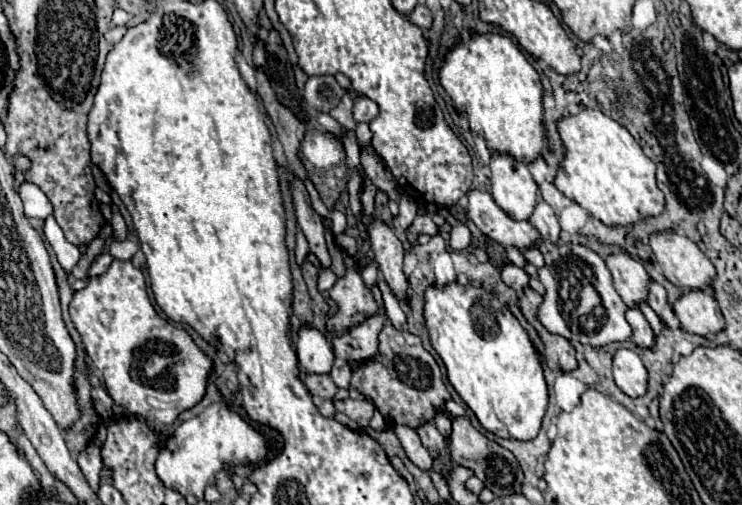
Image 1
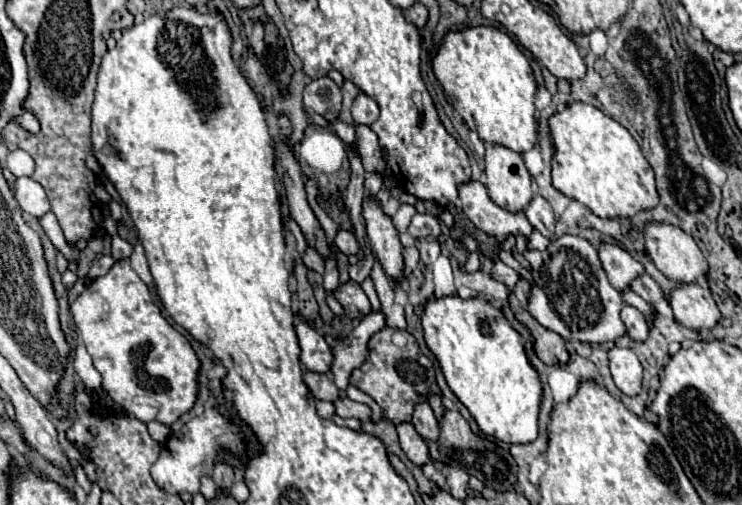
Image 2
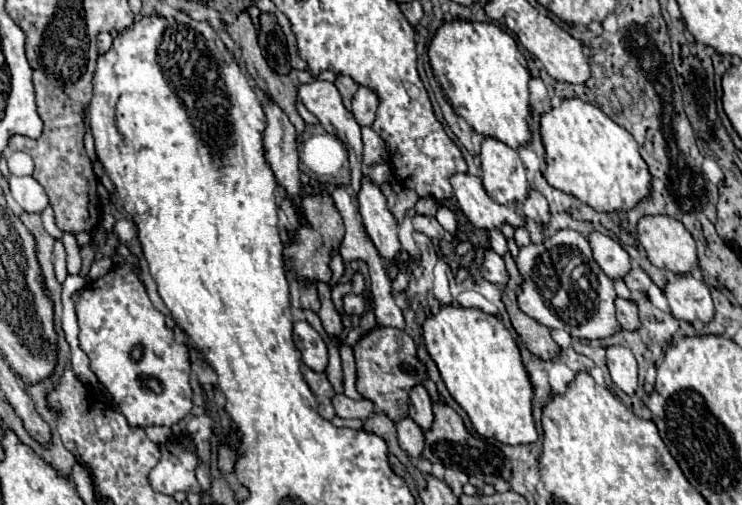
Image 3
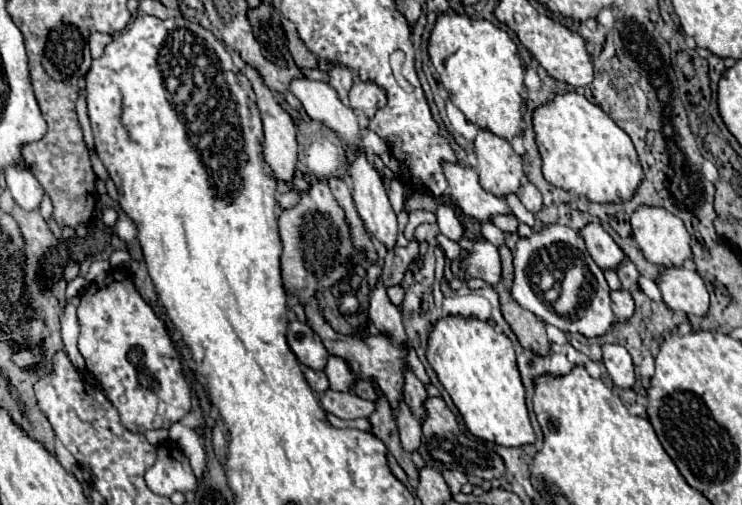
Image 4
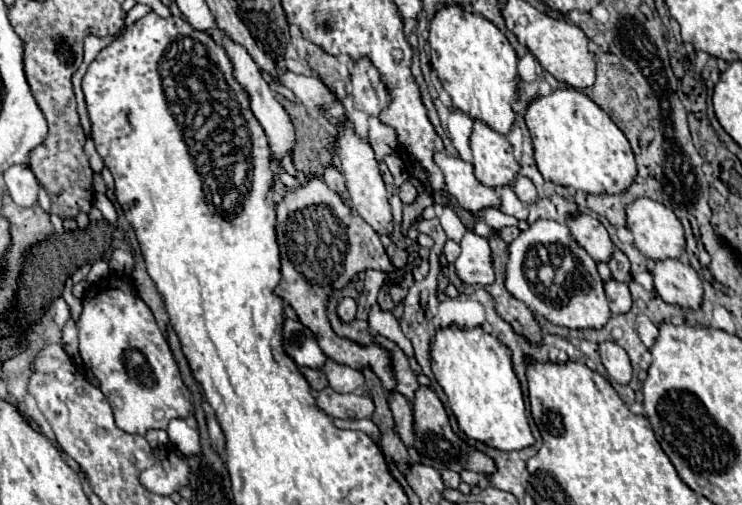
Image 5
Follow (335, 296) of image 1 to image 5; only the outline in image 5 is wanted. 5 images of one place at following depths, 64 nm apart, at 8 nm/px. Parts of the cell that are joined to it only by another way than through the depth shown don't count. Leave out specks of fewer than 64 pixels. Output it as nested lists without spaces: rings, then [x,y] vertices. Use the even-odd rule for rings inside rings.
[[[342,298],[342,302],[338,304],[338,316],[342,322],[350,322],[356,316],[356,300],[354,298]]]

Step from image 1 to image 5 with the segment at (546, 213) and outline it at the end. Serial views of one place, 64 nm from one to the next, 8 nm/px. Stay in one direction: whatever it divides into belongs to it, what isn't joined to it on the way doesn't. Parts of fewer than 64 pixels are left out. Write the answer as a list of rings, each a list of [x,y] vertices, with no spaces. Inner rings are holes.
[[[518,176],[512,190],[516,192],[516,196],[524,202],[524,204],[530,204],[530,202],[538,202],[538,192],[532,184],[530,178],[524,178],[524,176]]]

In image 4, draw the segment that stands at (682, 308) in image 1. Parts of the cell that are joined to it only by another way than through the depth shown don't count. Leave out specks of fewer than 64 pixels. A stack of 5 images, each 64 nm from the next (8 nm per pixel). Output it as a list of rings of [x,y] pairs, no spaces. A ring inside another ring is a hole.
[[[664,268],[658,280],[658,288],[670,310],[698,318],[704,318],[708,314],[708,290],[694,270]]]

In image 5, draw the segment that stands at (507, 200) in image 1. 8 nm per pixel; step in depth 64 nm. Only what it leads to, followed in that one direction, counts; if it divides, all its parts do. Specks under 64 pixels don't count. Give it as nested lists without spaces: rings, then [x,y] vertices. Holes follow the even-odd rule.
[[[476,120],[470,146],[474,154],[474,174],[484,186],[502,188],[516,182],[520,164],[512,154],[510,142],[502,134]]]

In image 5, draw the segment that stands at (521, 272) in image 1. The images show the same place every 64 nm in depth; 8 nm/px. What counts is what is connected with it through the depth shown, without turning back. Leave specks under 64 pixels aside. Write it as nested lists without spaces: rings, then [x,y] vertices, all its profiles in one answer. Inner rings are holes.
[[[466,232],[460,242],[462,252],[456,260],[456,272],[464,284],[488,286],[494,282],[494,268],[492,268],[492,254],[490,244],[486,238]]]

